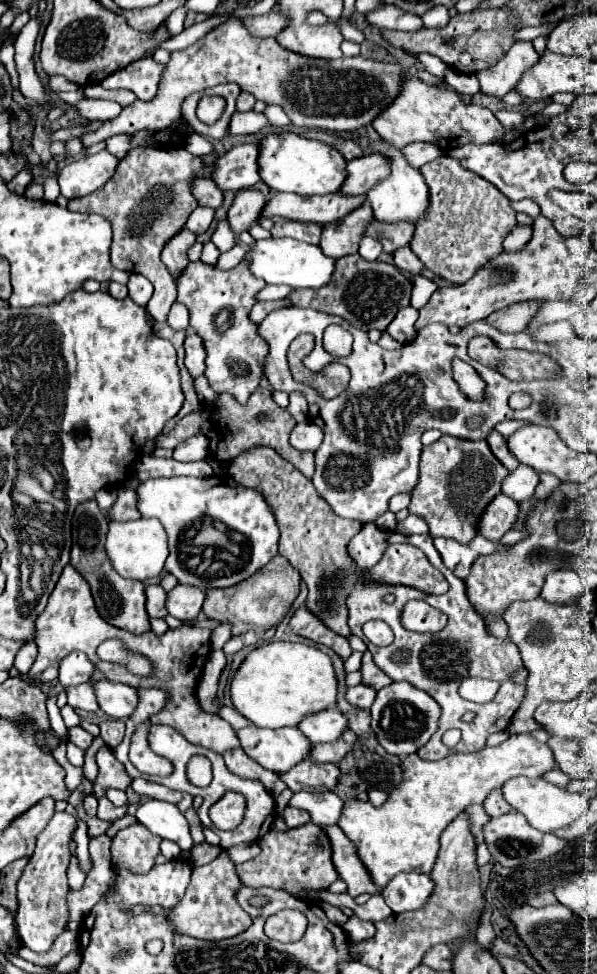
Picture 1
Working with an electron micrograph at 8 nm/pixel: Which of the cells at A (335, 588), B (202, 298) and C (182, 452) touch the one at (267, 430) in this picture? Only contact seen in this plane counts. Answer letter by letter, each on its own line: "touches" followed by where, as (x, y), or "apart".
A: touches (278, 455)
B: touches (236, 398)
C: touches (193, 435)

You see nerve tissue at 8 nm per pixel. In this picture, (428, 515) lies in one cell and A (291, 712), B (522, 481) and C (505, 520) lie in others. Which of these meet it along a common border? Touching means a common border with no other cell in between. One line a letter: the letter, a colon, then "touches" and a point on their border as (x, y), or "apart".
A: apart
B: touches (502, 480)
C: touches (484, 509)

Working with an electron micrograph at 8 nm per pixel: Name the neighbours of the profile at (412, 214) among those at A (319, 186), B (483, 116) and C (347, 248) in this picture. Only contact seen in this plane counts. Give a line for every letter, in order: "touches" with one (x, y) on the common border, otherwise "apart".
A: apart
B: touches (392, 145)
C: touches (371, 207)

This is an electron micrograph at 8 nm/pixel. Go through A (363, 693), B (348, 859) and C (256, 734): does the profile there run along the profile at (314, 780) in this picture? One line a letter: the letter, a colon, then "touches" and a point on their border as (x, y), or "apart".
A: apart
B: apart
C: touches (294, 764)

